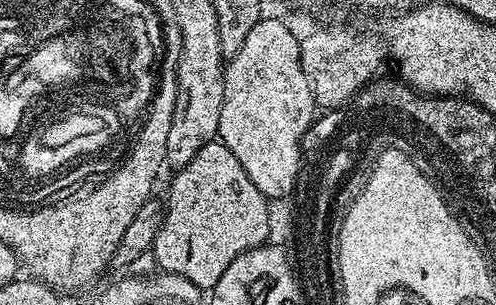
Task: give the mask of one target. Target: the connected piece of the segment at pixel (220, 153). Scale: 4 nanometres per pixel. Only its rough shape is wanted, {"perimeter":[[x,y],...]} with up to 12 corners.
{"perimeter":[[219,139],[175,173],[152,253],[201,286],[264,236]]}

